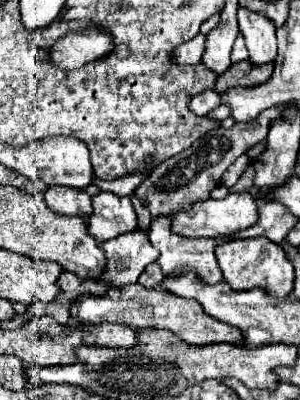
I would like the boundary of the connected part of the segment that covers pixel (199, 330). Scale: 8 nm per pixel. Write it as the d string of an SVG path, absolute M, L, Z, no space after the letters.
M139 282L123 286L123 288L109 288L105 296L87 296L79 300L79 318L83 322L121 322L127 324L133 330L153 326L153 328L165 328L177 334L183 342L193 346L205 346L205 344L243 344L243 334L235 326L229 326L225 322L219 322L217 318L209 318L197 306L197 302L189 302L181 296L157 290L157 288L145 288Z

